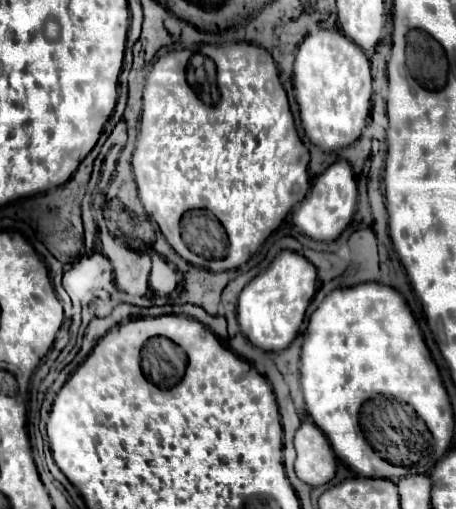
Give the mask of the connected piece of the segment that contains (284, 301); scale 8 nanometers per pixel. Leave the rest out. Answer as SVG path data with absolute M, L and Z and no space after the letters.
M281 251L273 263L245 285L237 304L237 320L243 335L263 351L283 351L299 335L305 311L317 289L317 269L295 251Z

